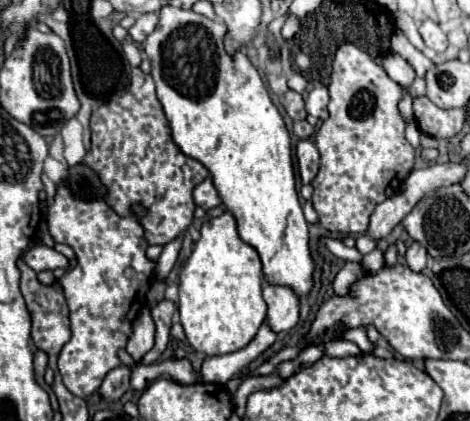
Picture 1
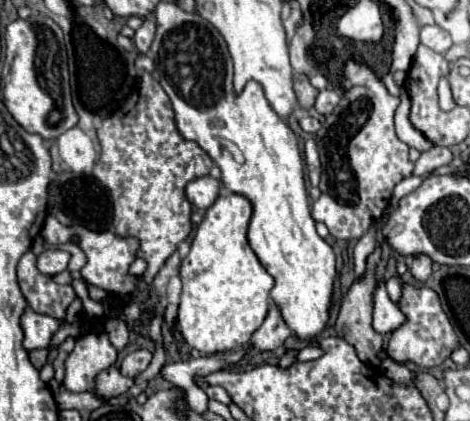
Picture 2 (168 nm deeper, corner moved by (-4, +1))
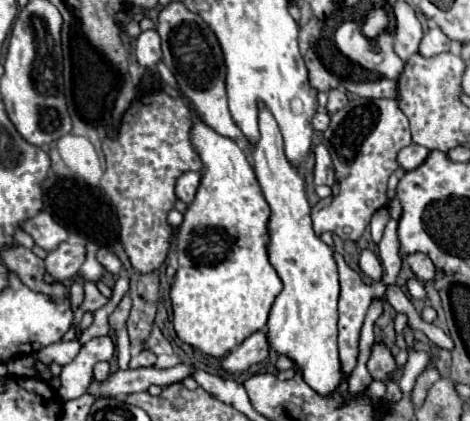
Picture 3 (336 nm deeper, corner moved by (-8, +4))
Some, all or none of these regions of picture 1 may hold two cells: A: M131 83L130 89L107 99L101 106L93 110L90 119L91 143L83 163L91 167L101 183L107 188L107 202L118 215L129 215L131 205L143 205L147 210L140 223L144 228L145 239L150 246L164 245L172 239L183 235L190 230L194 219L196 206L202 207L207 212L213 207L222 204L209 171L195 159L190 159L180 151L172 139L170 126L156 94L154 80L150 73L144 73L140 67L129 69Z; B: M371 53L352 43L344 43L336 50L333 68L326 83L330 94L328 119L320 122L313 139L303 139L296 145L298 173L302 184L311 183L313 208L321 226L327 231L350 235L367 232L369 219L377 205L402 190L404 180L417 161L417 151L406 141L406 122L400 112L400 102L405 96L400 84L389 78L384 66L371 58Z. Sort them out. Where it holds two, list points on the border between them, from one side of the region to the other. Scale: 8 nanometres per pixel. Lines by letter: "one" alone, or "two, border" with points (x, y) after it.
A: two, border (209, 176), (206, 176), (193, 189), (192, 198), (197, 205)
B: two, border (312, 139), (318, 152), (319, 163), (317, 172), (311, 182)

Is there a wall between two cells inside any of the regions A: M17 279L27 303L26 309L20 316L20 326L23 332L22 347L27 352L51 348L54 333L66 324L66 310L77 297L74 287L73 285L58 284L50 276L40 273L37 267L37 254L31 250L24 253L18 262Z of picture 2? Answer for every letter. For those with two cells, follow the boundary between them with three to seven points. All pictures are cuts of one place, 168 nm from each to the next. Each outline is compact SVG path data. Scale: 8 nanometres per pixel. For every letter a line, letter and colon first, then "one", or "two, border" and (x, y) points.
A: two, border (27, 305), (36, 312), (47, 313), (64, 321)

